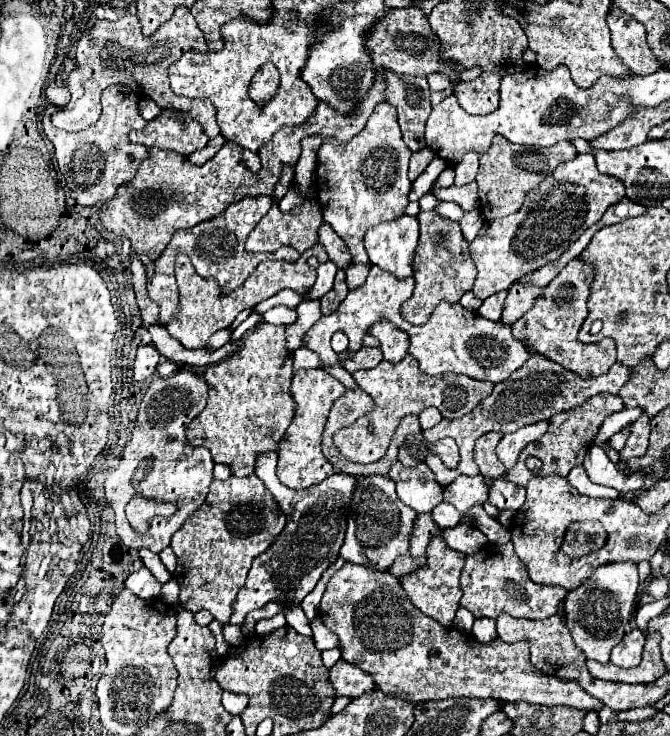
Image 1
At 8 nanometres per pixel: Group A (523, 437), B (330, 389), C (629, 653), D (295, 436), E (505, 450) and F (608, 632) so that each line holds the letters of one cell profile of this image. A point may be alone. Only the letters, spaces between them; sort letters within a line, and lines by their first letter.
A E
B D
C
F

